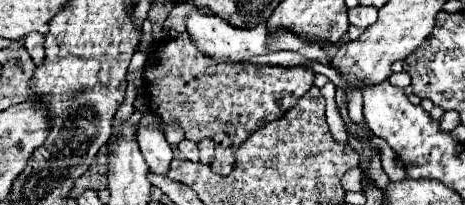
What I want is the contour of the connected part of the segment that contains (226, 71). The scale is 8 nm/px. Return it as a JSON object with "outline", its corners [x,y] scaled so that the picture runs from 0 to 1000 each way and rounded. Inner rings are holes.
{"outline":[[[400,156],[391,176],[344,205],[327,244],[323,293],[327,302],[310,332],[323,546],[344,566],[348,595],[383,605],[396,634],[400,673],[413,693],[456,673],[465,693],[465,761],[452,810],[469,849],[495,849],[503,800],[503,741],[538,663],[538,644],[551,644],[563,605],[606,566],[675,410],[675,341],[658,322],[555,322],[538,302],[469,302],[452,273],[434,273],[434,254],[417,234],[417,205],[400,176]]]}

